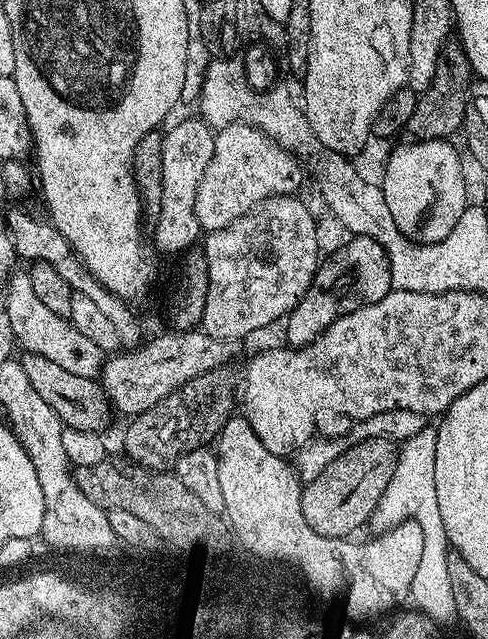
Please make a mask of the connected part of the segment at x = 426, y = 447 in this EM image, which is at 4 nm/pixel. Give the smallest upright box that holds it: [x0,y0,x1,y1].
[369,427,457,623]

